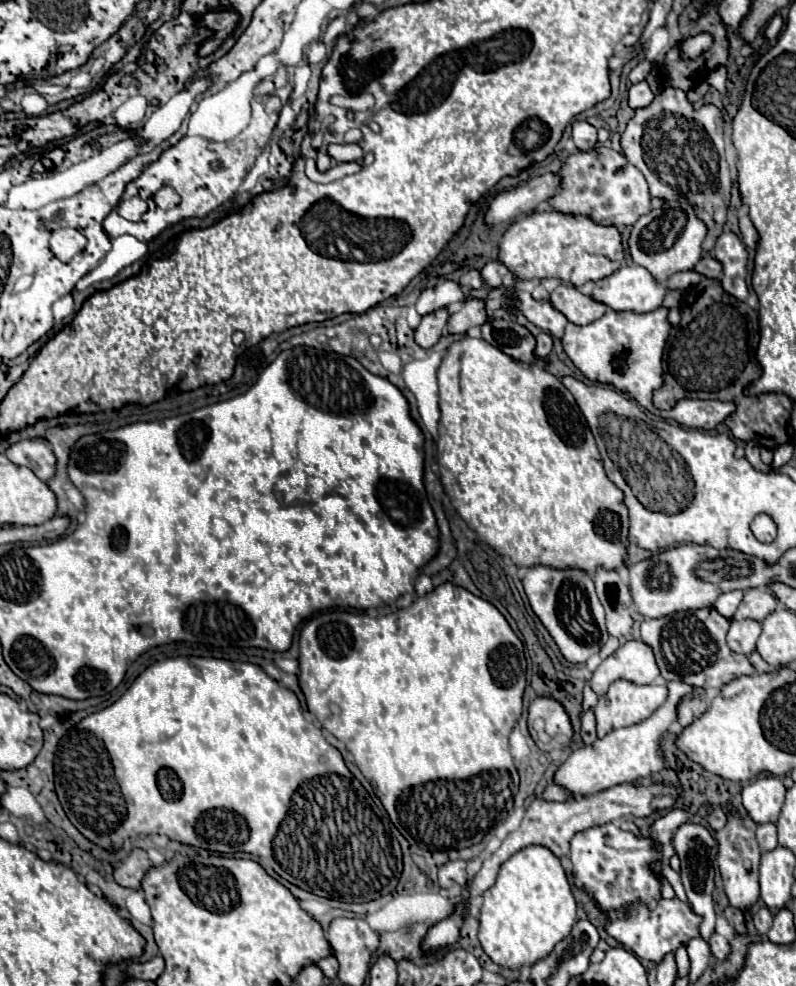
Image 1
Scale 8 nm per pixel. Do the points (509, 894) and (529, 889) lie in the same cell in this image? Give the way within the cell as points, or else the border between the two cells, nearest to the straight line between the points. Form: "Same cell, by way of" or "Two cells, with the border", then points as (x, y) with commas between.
Same cell, by way of (519, 891)

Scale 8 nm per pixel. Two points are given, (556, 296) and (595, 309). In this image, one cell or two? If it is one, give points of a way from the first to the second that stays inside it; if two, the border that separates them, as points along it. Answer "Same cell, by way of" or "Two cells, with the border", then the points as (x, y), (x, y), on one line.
Same cell, by way of (567, 307), (595, 308)

